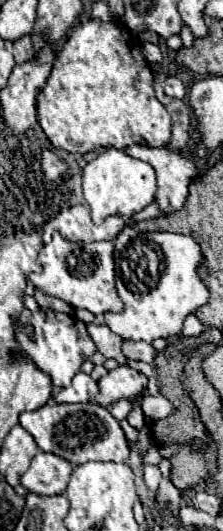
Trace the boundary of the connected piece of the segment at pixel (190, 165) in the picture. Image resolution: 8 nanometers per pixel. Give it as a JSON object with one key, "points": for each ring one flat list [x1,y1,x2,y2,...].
{"points":[[131,145,125,149,127,155,147,161,157,173,157,197,155,201,163,209,163,213,173,213,185,205,187,187,191,179,199,173,197,159,185,151,173,151,169,145,165,147,149,147,149,145]]}

